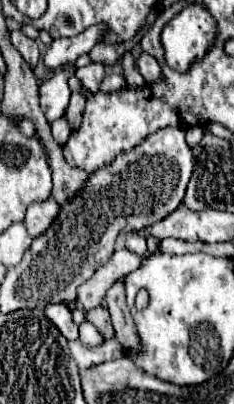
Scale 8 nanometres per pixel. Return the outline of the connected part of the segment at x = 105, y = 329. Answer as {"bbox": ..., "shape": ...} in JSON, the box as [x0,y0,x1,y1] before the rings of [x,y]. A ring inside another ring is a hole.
{"bbox":[87,306,113,340],"shape":[[[97,306],[93,310],[87,312],[87,320],[93,322],[105,336],[105,340],[111,340],[113,338],[113,328],[111,328],[111,316],[109,316],[109,310],[107,306]]]}

